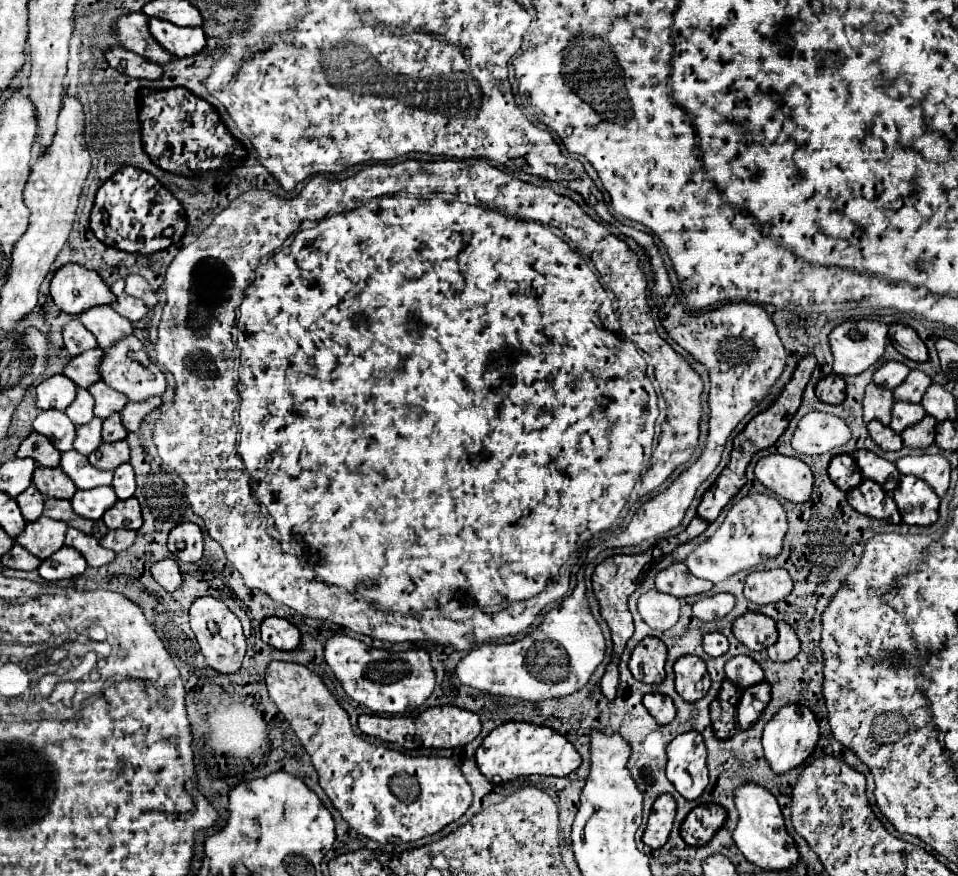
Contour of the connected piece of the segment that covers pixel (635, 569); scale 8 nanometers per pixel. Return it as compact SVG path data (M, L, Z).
M639 554L639 556L611 556L607 558L605 562L601 562L595 572L593 572L593 592L595 592L595 598L601 606L601 616L605 618L605 622L609 624L609 630L611 630L611 638L613 638L613 660L611 664L607 666L607 672L601 680L601 692L605 694L605 698L611 702L615 700L615 694L617 694L617 686L619 686L619 656L623 654L623 648L625 644L629 642L629 638L633 636L633 616L627 608L627 598L629 594L633 594L637 590L637 586L641 584L643 576L641 572L645 572L645 554Z

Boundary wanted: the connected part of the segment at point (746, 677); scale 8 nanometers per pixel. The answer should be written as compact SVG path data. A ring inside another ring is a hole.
M735 656L725 664L727 678L739 688L751 688L751 684L759 684L763 680L763 670L749 656Z

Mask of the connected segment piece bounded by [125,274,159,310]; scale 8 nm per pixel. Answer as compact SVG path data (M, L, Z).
M131 274L131 276L127 276L127 278L125 278L125 282L127 282L125 292L127 292L129 296L143 300L143 302L147 304L147 308L149 308L149 310L153 310L153 308L157 306L157 302L159 302L159 300L157 300L155 292L151 290L149 282L147 282L143 276L139 276L139 274Z

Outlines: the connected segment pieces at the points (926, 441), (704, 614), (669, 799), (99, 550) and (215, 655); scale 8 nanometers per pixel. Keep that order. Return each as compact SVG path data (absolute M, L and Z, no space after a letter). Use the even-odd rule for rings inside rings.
M925 416L919 424L915 424L915 428L907 428L901 432L903 444L909 448L929 448L935 442L935 426L937 420L933 416Z
M715 594L711 598L703 598L693 604L693 614L703 622L715 622L727 616L735 606L735 598L731 594Z
M661 794L653 804L649 824L643 834L643 842L653 850L661 848L669 838L673 820L675 820L675 800L671 794Z
M69 528L67 530L67 538L65 538L65 544L79 550L83 554L83 558L87 560L89 566L97 568L97 566L105 566L109 564L111 560L115 560L115 552L103 548L93 536L87 536L75 528Z
M211 596L197 598L189 610L189 616L191 616L191 630L197 636L197 642L201 646L207 664L223 674L237 672L245 656L245 636L239 618L221 600L215 600Z

